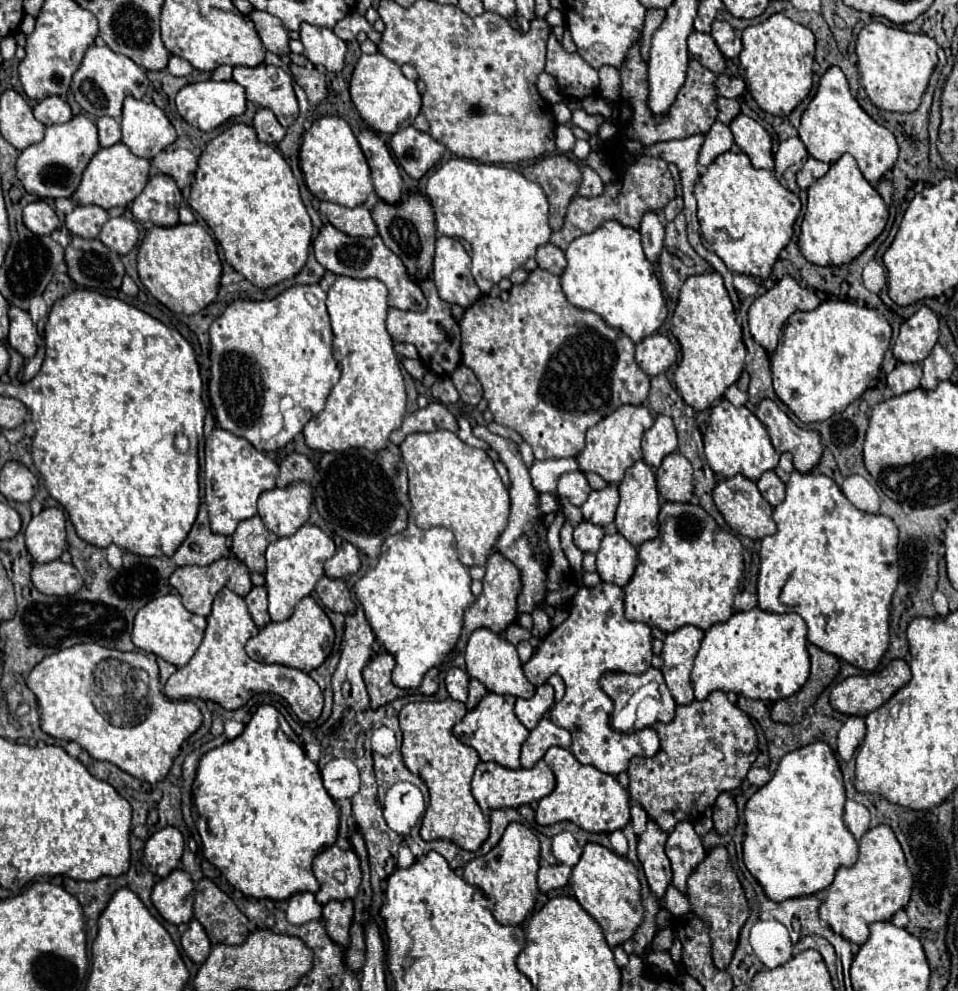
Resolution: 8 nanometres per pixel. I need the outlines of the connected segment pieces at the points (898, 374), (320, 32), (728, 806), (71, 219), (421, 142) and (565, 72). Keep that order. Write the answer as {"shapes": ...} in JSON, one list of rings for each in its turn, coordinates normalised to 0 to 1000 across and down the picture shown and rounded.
{"shapes":[[[[937,365],[935,371],[927,377],[927,392],[939,400],[950,394],[960,392],[960,381],[962,381],[962,371],[960,367],[944,367]]],[[[315,24],[313,40],[317,44],[317,57],[342,73],[355,73],[361,57],[361,42],[355,40],[344,28],[332,28]]],[[[754,799],[745,809],[745,838],[749,842],[762,840],[770,829],[770,816],[766,803],[762,799]]],[[[79,208],[69,218],[67,226],[73,232],[73,236],[96,242],[102,238],[102,234],[111,222],[113,222],[113,214],[104,208]]],[[[432,127],[415,131],[407,141],[407,149],[418,168],[432,182],[438,182],[449,170],[453,170],[466,151],[449,135],[438,133]]],[[[576,32],[572,38],[570,73],[580,79],[589,97],[608,99],[624,91],[624,73],[616,69],[603,52],[593,54]]]]}

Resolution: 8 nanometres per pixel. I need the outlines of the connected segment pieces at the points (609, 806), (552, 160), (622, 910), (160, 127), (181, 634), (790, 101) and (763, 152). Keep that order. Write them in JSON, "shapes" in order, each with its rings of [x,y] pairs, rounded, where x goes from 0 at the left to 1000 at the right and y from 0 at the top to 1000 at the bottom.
{"shapes":[[[[576,753],[568,767],[580,781],[580,795],[572,803],[562,809],[559,815],[559,829],[566,834],[580,831],[580,829],[599,829],[608,838],[614,840],[641,840],[649,838],[658,829],[658,809],[656,799],[645,791],[645,787],[637,781],[622,777],[620,773],[605,771],[597,759],[591,755]]],[[[576,155],[562,161],[555,168],[562,186],[568,190],[574,204],[574,230],[582,234],[589,226],[589,218],[595,202],[601,198],[608,184],[608,174],[599,161],[591,155]]],[[[612,852],[605,864],[605,870],[597,876],[595,894],[601,902],[605,914],[626,932],[630,938],[633,951],[637,957],[643,957],[660,947],[664,936],[670,930],[672,914],[668,906],[668,888],[666,876],[653,868],[651,864],[626,854],[626,852]]],[[[132,99],[127,109],[127,143],[138,155],[159,161],[184,141],[184,131],[171,111],[159,103]]],[[[173,599],[169,603],[157,605],[152,612],[144,616],[138,636],[138,648],[146,656],[159,658],[161,662],[171,664],[182,672],[194,672],[213,644],[213,634],[215,634],[213,622],[196,618],[186,599]]],[[[806,14],[800,22],[781,26],[777,30],[775,46],[777,48],[770,59],[771,71],[785,99],[797,113],[823,117],[848,89],[850,34],[818,14]]],[[[772,115],[764,121],[762,131],[766,135],[768,145],[783,157],[787,170],[808,172],[806,139],[789,121]]]]}

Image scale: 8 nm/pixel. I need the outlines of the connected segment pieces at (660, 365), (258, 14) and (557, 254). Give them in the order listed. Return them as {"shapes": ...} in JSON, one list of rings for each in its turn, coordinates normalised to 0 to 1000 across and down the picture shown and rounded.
{"shapes":[[[[678,337],[664,347],[664,365],[676,379],[691,377],[706,365],[706,351],[693,337]]],[[[263,10],[259,14],[259,18],[265,22],[267,32],[269,32],[273,44],[278,46],[278,50],[282,50],[290,57],[296,57],[296,54],[303,52],[301,34],[299,34],[294,22],[288,16],[284,16],[280,12],[273,12],[273,10]]],[[[568,246],[562,250],[562,256],[559,256],[559,264],[564,270],[576,274],[576,276],[587,276],[589,270],[591,270],[591,260],[589,260],[589,254],[578,248],[578,246]]]]}

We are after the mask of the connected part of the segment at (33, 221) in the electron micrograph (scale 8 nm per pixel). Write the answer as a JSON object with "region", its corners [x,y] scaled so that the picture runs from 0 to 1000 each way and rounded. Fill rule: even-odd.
{"region":[[[38,202],[25,210],[25,226],[35,236],[48,238],[63,228],[63,222],[46,202]]]}

